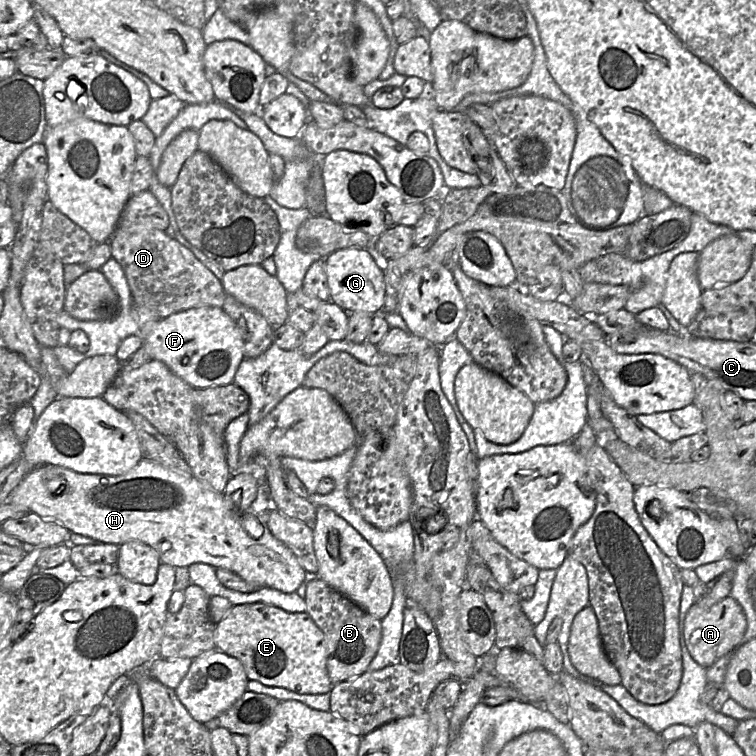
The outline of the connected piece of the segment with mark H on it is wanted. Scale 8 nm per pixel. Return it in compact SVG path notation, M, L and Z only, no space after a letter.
M144 458L122 475L79 473L54 464L37 466L23 477L8 501L25 513L55 520L72 533L100 543L119 546L128 541L143 542L158 553L161 563L174 567L188 568L194 563L205 563L234 572L260 588L283 593L296 592L305 578L306 571L293 552L270 532L268 512L238 511L225 493L215 491L194 476L179 474Z

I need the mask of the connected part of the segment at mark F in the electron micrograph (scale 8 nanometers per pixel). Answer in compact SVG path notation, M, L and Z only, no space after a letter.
M197 307L160 319L146 334L143 345L150 358L159 360L193 388L232 384L245 358L239 328L219 307Z

